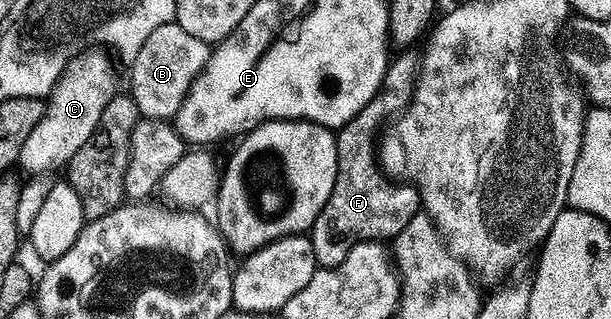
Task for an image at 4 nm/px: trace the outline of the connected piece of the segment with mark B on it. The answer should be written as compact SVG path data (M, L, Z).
M176 23L156 26L156 30L148 34L144 46L140 46L140 54L136 54L136 58L128 64L128 95L136 102L139 117L173 121L193 83L204 70L211 51L211 45L200 42L200 38L195 38L193 34L188 34L184 26Z

